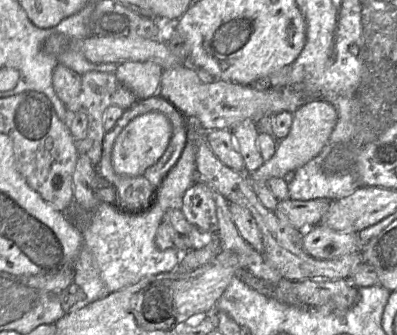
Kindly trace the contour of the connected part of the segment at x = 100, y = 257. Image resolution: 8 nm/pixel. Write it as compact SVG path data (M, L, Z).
M197 121L189 123L187 143L180 158L157 185L155 197L145 211L126 213L115 203L101 202L90 212L90 222L82 228L84 245L94 257L107 293L133 285L146 276L172 271L177 266L182 252L175 247L159 250L155 245L155 234L165 213L180 208L183 194L194 183L196 154L199 143L206 140L206 132Z

